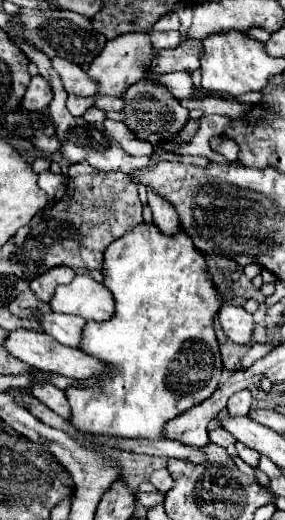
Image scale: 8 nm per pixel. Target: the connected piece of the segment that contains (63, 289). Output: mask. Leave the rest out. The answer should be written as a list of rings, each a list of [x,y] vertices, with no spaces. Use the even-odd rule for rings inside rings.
[[[76,274],[68,286],[58,286],[50,306],[54,312],[82,316],[94,322],[104,322],[114,314],[112,292],[86,274]]]

